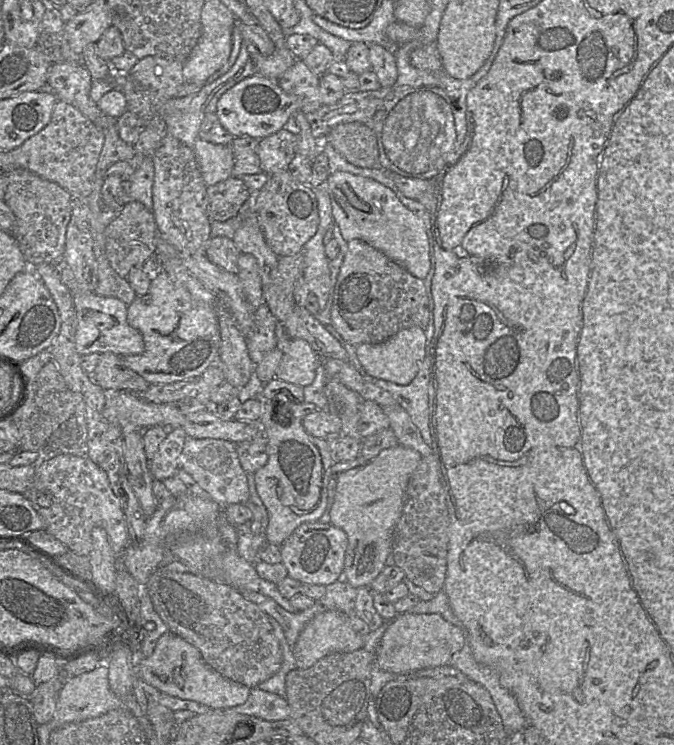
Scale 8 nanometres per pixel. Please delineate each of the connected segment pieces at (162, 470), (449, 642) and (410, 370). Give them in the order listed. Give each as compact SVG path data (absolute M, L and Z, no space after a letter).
M166 428L170 432L166 435L148 467L154 480L163 481L173 477L179 466L179 456L183 450L186 433L180 428Z
M400 613L392 620L385 621L386 629L375 652L375 666L395 674L407 674L416 670L449 665L454 653L464 643L465 627L454 626L436 613Z
M411 327L379 344L360 344L355 347L357 358L366 373L376 379L395 383L409 384L417 374L422 360L427 356L427 343L424 330Z

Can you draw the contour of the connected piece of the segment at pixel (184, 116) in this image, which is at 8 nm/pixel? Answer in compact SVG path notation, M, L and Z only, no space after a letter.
M243 39L240 53L233 66L226 73L210 84L205 84L194 94L168 99L159 106L158 114L166 123L166 132L183 142L188 147L193 148L194 143L198 138L200 126L204 117L208 113L216 112L217 103L220 97L235 84L254 74L256 74L256 68L249 53L247 43Z

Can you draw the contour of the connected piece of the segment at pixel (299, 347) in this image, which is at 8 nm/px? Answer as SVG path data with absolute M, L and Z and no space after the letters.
M302 339L291 340L287 351L283 353L275 378L281 381L305 387L313 383L317 368L322 359L308 342Z

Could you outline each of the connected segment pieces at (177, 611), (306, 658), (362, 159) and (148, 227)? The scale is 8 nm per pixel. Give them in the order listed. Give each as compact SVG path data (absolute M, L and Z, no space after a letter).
M158 568L149 579L148 592L169 631L196 647L204 661L222 676L252 689L279 670L282 651L269 616L231 585Z
M330 610L306 623L292 652L297 668L306 669L329 654L353 652L363 646L363 636L352 629L350 615Z
M360 122L341 123L332 128L325 140L350 164L380 168L377 137L368 126Z
M129 200L109 220L104 231L105 251L111 267L127 278L132 270L142 265L156 254L157 225L152 211L142 203Z

